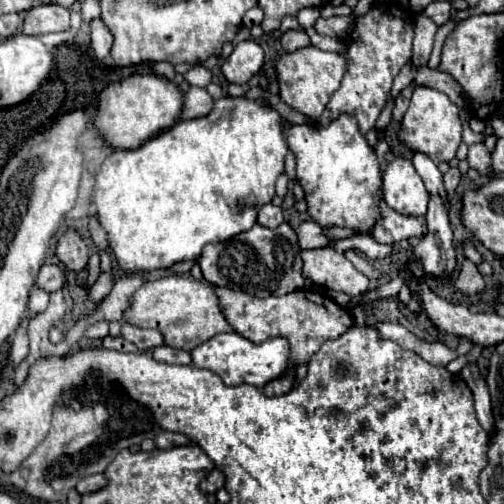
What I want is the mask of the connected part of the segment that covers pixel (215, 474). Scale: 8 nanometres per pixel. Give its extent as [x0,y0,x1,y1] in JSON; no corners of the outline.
[205,469,225,493]

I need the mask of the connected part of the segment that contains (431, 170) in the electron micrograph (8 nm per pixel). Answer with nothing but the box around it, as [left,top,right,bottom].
[411,153,449,209]

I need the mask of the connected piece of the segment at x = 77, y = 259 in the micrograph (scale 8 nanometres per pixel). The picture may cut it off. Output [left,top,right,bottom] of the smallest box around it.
[55,229,89,271]

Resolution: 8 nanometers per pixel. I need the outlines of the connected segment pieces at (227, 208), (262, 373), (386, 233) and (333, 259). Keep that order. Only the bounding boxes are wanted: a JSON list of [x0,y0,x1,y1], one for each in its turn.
[[91,97,287,273],[191,333,291,387],[369,199,425,243],[303,249,369,297]]

